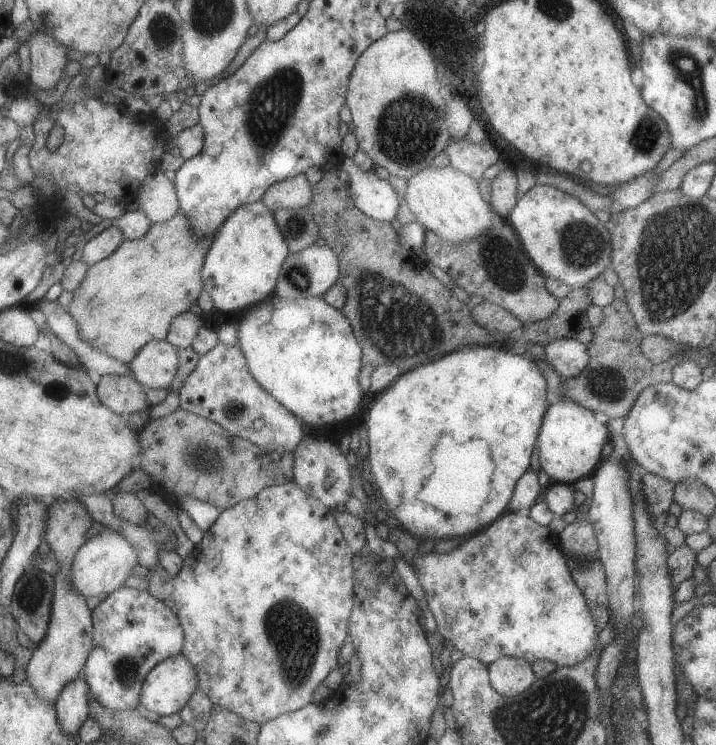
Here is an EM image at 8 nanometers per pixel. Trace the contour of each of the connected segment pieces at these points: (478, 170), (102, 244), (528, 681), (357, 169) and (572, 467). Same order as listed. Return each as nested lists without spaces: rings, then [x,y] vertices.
[[[453,139],[448,143],[445,153],[449,164],[463,172],[469,173],[480,181],[487,168],[501,160],[501,152],[493,146],[493,142],[473,143],[467,139]]]
[[[105,225],[102,229],[93,233],[93,236],[83,248],[84,260],[89,266],[93,266],[108,256],[111,256],[127,239],[119,227]]]
[[[503,657],[490,664],[490,676],[497,692],[506,697],[519,695],[537,679],[532,665],[517,657]]]
[[[347,157],[340,168],[349,176],[348,184],[357,208],[380,221],[391,222],[397,216],[404,199],[397,196],[388,179],[379,178],[374,168],[362,169],[353,157]]]
[[[567,397],[552,400],[545,411],[537,437],[540,468],[547,473],[550,482],[573,485],[577,480],[593,475],[609,448],[610,441],[606,423],[597,422],[589,409]]]

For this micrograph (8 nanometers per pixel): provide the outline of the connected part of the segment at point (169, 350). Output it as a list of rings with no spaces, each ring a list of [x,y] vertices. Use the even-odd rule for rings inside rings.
[[[168,339],[152,340],[130,364],[131,373],[145,387],[167,389],[179,370],[179,349]]]

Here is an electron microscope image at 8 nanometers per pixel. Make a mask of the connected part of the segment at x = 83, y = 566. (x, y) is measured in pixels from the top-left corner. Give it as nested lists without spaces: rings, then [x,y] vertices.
[[[109,527],[90,538],[88,543],[80,548],[72,568],[72,583],[83,596],[89,598],[99,594],[109,595],[126,586],[127,579],[135,572],[137,562],[139,560],[133,543],[122,532]]]

